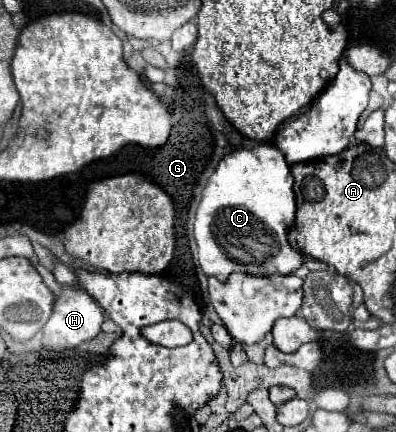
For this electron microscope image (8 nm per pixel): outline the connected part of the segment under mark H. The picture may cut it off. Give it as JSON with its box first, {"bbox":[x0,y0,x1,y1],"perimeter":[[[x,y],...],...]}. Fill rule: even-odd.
{"bbox":[42,286,104,352],"perimeter":[[[64,286],[62,296],[56,298],[52,316],[42,330],[44,332],[42,344],[44,344],[46,350],[54,350],[54,352],[76,348],[78,344],[98,336],[102,322],[104,322],[104,310],[94,302],[92,296],[88,296],[84,290],[72,290],[68,286]]]}

